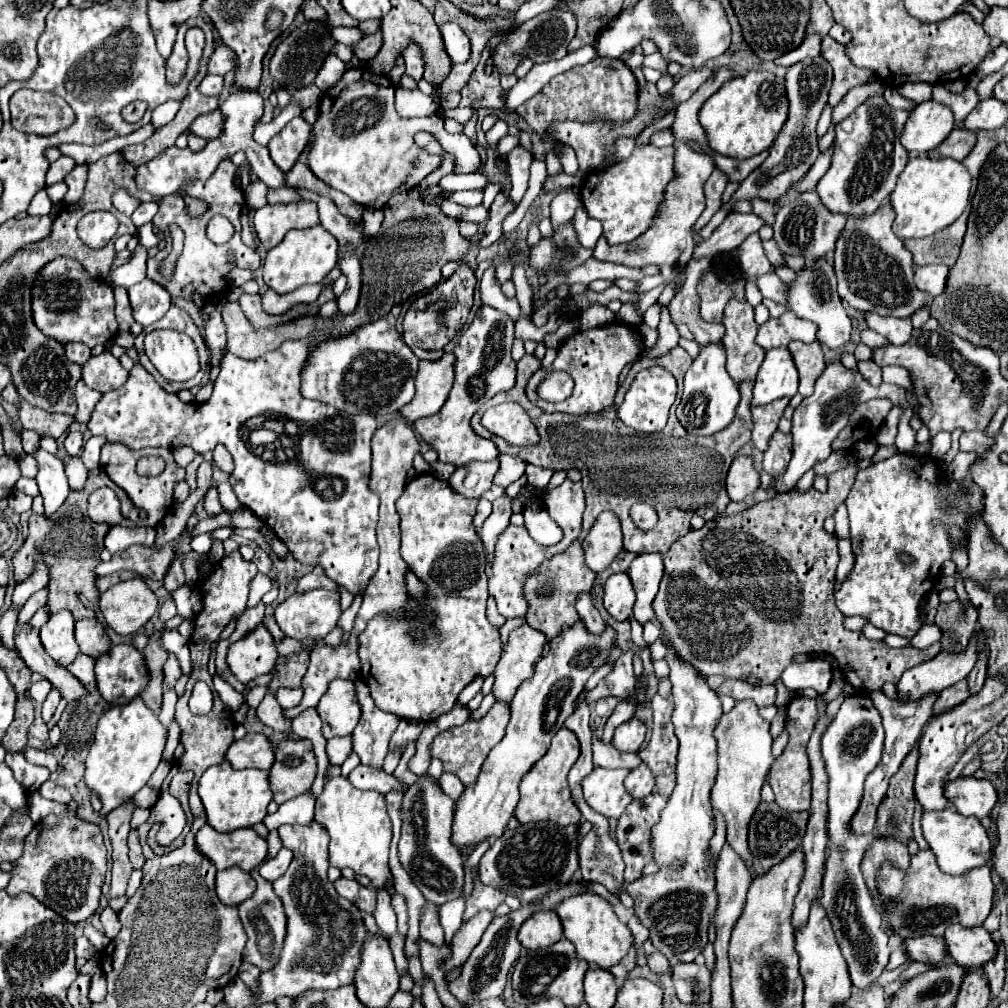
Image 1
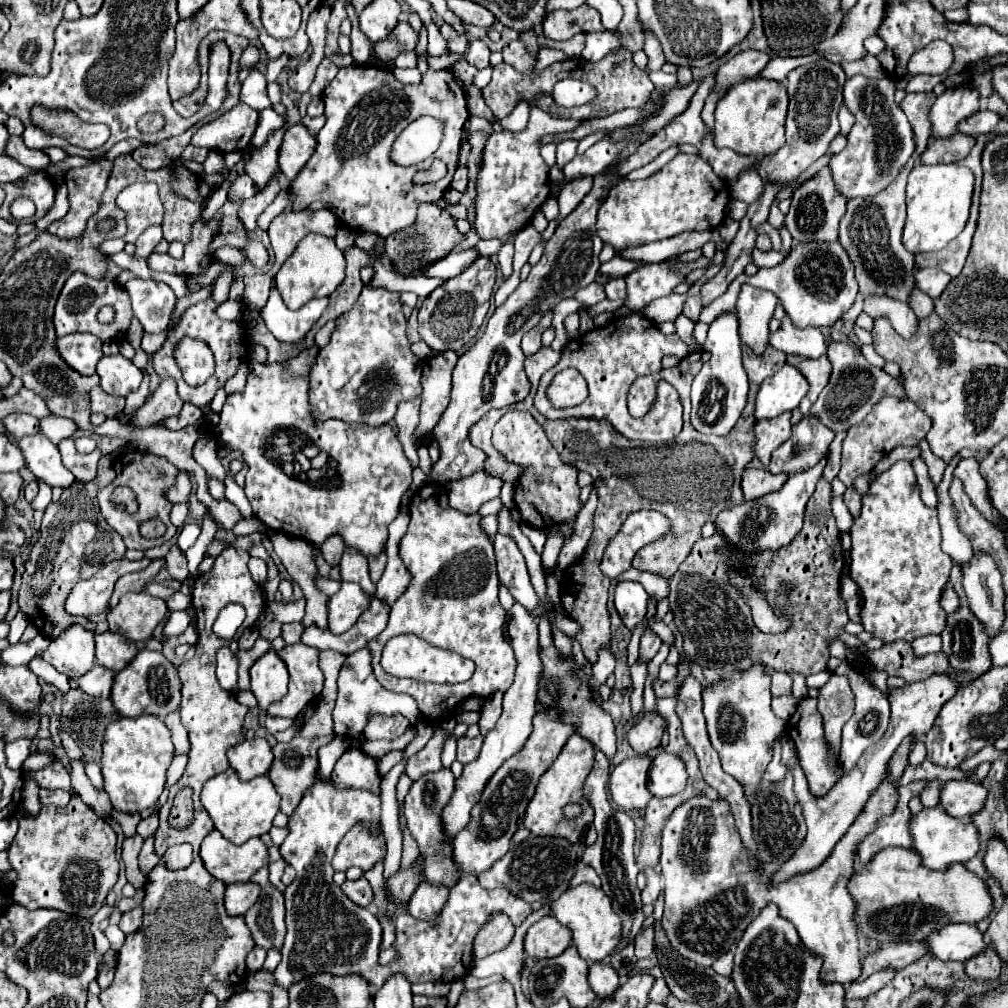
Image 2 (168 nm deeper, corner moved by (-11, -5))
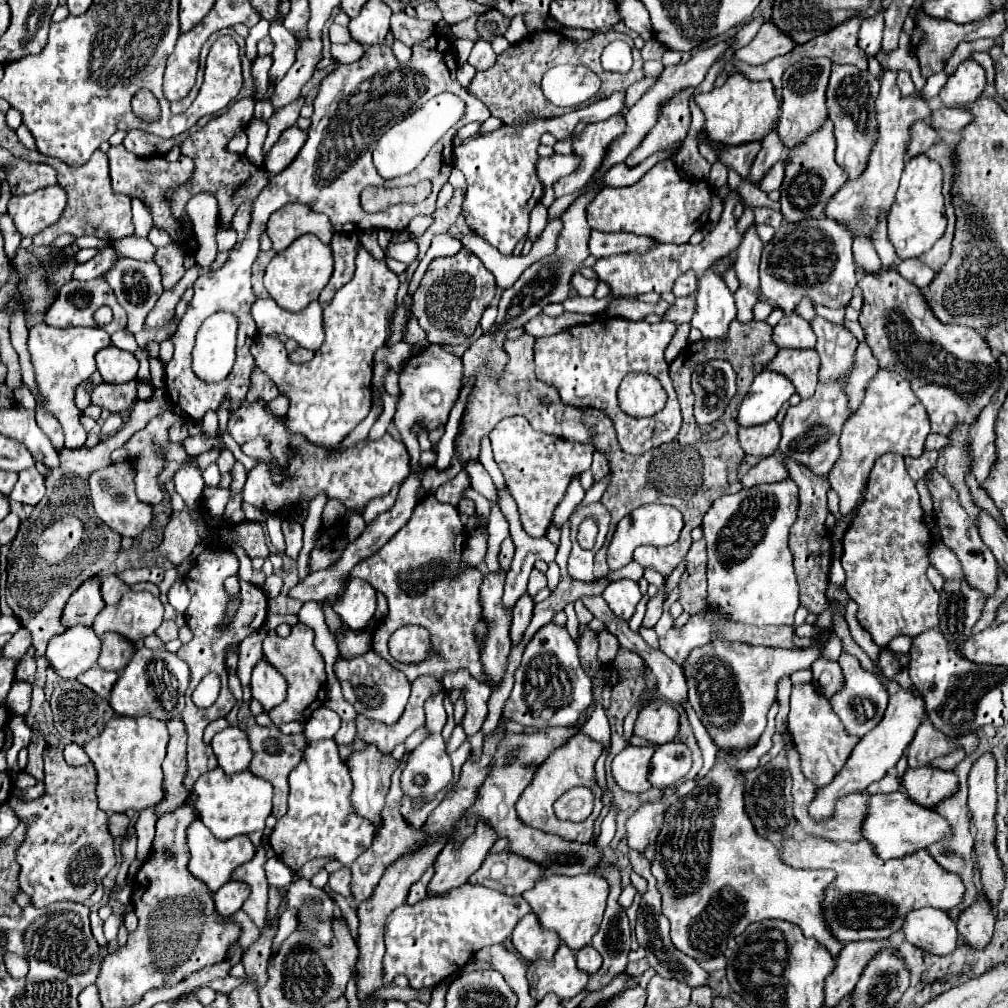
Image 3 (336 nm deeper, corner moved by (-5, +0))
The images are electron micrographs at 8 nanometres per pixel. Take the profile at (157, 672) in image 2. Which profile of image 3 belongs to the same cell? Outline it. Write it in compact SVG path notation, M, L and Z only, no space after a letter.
M139 649L133 661L121 671L121 679L115 683L109 703L115 715L123 717L141 717L149 715L161 721L171 721L181 717L185 707L185 691L189 687L191 671L189 665L177 657L177 653L169 653L167 649Z

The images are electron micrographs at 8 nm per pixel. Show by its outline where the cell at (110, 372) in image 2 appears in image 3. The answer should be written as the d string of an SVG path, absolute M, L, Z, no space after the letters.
M115 345L101 349L95 355L95 359L97 359L97 369L107 383L125 383L137 377L139 369L137 357L133 353L117 349Z

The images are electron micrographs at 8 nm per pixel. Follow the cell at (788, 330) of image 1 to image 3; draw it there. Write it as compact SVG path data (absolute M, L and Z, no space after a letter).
M797 313L785 315L775 327L773 327L773 341L777 347L787 347L787 349L813 349L815 335L803 317Z

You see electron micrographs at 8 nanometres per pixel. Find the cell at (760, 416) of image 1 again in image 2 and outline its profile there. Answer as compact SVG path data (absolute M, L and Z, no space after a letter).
M783 412L777 418L757 420L757 424L755 424L755 436L757 436L755 456L761 460L763 466L769 466L771 452L791 436L789 418L791 418L791 412Z

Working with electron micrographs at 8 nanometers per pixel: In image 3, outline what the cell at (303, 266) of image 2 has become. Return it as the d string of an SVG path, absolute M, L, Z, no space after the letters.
M301 235L285 251L277 253L265 271L265 289L277 301L279 307L291 313L299 313L311 301L319 297L333 273L331 247L321 243L315 235Z

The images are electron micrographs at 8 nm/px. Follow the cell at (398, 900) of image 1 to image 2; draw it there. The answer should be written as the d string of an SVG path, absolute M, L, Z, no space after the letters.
M405 830L405 836L403 836L403 860L401 860L401 870L413 866L419 858L419 848L417 848L417 842L411 838L411 834Z

